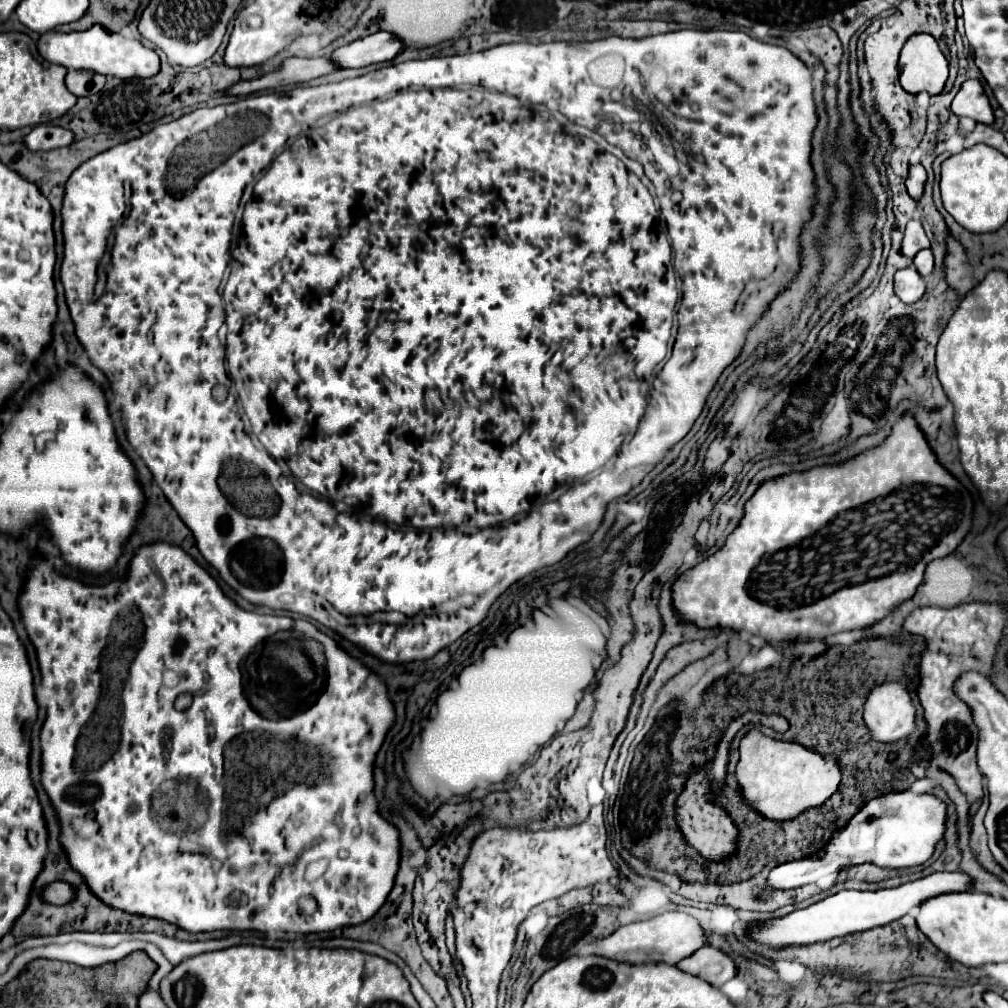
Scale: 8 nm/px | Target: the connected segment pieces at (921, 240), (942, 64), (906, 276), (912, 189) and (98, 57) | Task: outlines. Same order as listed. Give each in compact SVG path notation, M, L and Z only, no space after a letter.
M911 220L905 228L905 238L903 238L903 248L901 252L909 258L913 258L919 250L929 248L929 238L921 226L921 220Z
M913 34L899 58L901 86L917 94L927 90L929 94L939 94L947 82L947 58L939 50L937 42L929 34Z
M915 266L911 268L903 268L895 274L895 294L911 304L911 302L917 302L919 296L923 296L925 292L925 280L921 278L921 274L917 272Z
M911 166L909 170L909 178L907 178L907 190L909 190L909 196L913 200L921 200L923 196L923 190L925 190L925 182L927 182L927 172L923 166Z
M99 24L85 30L85 32L49 32L47 36L41 36L37 44L41 56L49 62L55 62L65 68L79 68L79 70L93 70L103 76L115 76L115 78L151 78L159 72L159 56L145 48L137 40L127 40L121 34L111 34Z

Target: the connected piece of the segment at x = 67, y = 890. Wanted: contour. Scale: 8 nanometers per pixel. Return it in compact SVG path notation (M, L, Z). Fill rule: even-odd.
M57 880L49 886L45 886L43 898L45 898L45 902L51 902L51 904L67 904L75 898L75 888L69 882Z

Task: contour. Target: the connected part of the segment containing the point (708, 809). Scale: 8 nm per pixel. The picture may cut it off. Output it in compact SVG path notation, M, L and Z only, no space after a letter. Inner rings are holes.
M745 712L743 716L739 716L737 720L731 722L731 726L727 728L725 736L721 738L719 746L717 746L717 754L713 758L713 762L709 762L703 770L695 772L689 776L685 790L679 794L677 800L677 824L685 836L685 840L707 860L713 862L723 862L725 858L729 858L735 850L737 850L737 836L739 830L733 824L733 818L729 816L729 812L721 806L717 806L715 798L713 798L713 782L725 782L727 778L727 764L729 764L729 750L731 750L731 742L735 738L735 734L745 726L745 724L763 724L767 728L773 728L775 732L785 732L789 730L789 722L783 716L767 716L767 714L759 714L759 712Z

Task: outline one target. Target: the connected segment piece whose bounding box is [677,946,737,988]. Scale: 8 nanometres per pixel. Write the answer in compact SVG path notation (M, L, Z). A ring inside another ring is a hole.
M703 946L697 952L693 952L691 956L683 958L677 968L681 968L687 974L693 974L697 978L707 980L713 986L723 986L727 980L731 980L735 976L735 964L733 960L723 954L721 950L713 948L713 946Z

